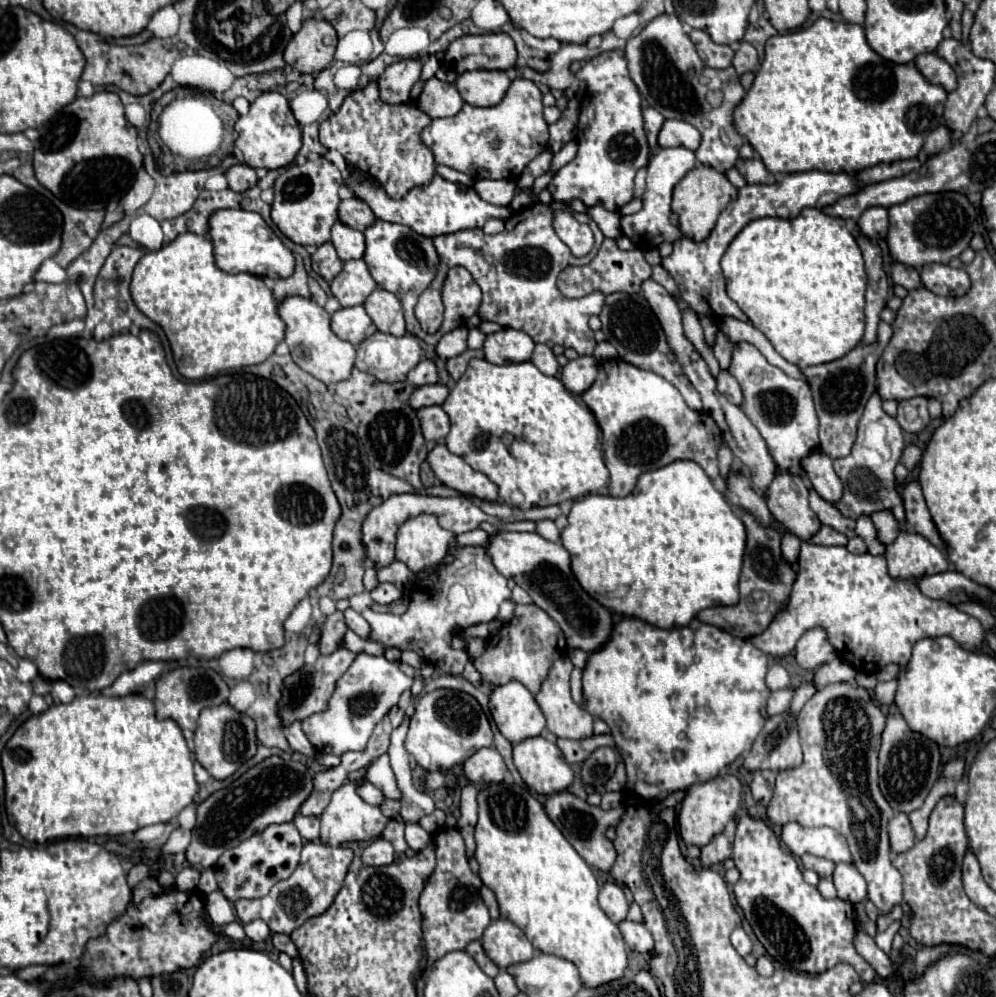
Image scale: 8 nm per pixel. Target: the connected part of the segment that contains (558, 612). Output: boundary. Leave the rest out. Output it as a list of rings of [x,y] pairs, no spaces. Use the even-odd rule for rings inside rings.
[[[498,533],[492,535],[488,545],[488,553],[496,565],[496,569],[504,577],[512,577],[522,589],[528,591],[532,601],[544,609],[556,625],[560,625],[566,645],[570,649],[582,649],[586,653],[600,651],[608,637],[612,635],[612,611],[600,605],[594,597],[590,597],[580,583],[576,581],[570,569],[570,555],[560,543],[546,541],[538,533]]]

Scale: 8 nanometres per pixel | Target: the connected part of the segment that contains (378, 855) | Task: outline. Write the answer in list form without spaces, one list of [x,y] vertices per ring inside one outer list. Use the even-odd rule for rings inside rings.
[[[374,839],[362,853],[364,865],[390,865],[394,861],[394,847],[386,839]]]

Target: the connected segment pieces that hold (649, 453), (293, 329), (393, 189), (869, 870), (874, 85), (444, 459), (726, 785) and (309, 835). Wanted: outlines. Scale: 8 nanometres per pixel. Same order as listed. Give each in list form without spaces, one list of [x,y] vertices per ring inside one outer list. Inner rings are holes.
[[[608,359],[608,361],[600,363],[598,377],[596,377],[594,385],[582,395],[582,401],[590,407],[590,411],[594,413],[594,417],[604,433],[602,451],[604,451],[604,463],[610,471],[608,489],[610,489],[612,497],[626,497],[634,489],[634,485],[642,473],[660,469],[678,459],[696,461],[712,481],[718,479],[720,473],[718,473],[716,451],[718,451],[718,445],[722,439],[718,425],[712,421],[710,415],[700,415],[698,411],[692,411],[686,405],[686,401],[682,399],[680,391],[664,377],[660,377],[652,371],[640,369],[640,367],[628,365],[622,359]]]
[[[288,297],[282,301],[278,307],[278,313],[282,321],[286,323],[286,345],[290,347],[290,355],[300,365],[300,369],[308,371],[328,387],[334,387],[336,383],[344,381],[350,377],[350,371],[354,367],[356,359],[356,349],[352,343],[342,341],[336,337],[330,329],[330,315],[318,307],[312,299],[304,297]]]
[[[372,79],[364,89],[348,93],[342,107],[320,125],[320,141],[336,149],[348,167],[368,173],[392,199],[404,197],[412,187],[422,187],[436,175],[434,155],[422,143],[420,133],[432,119],[416,105],[388,105],[380,99],[378,83]]]
[[[842,681],[818,691],[802,707],[796,721],[804,763],[776,775],[778,787],[774,787],[766,819],[772,825],[784,825],[788,821],[806,827],[826,825],[842,833],[848,839],[856,869],[868,883],[868,899],[880,909],[880,913],[886,913],[892,905],[902,901],[902,875],[892,865],[888,833],[894,853],[908,851],[914,845],[914,831],[908,815],[898,813],[894,817],[892,807],[884,801],[884,795],[878,789],[876,761],[886,717],[870,697],[868,689]],[[824,729],[828,729],[828,735]]]
[[[818,19],[808,29],[780,33],[766,41],[762,67],[744,101],[734,109],[734,121],[770,173],[820,169],[854,175],[880,163],[918,157],[924,137],[942,125],[946,95],[942,85],[924,79],[912,63],[898,65],[880,57],[868,45],[860,25]]]
[[[442,441],[434,445],[426,461],[442,485],[462,495],[470,495],[486,501],[494,501],[498,497],[498,487],[486,475],[474,471],[462,457],[450,453]]]
[[[720,775],[714,777],[706,783],[696,783],[692,787],[688,787],[688,793],[682,801],[682,809],[678,815],[678,825],[680,825],[680,835],[684,839],[686,845],[696,845],[696,847],[704,847],[712,841],[712,837],[720,835],[728,821],[732,821],[736,817],[736,811],[740,809],[740,781],[734,775]]]
[[[298,813],[294,817],[294,825],[306,841],[318,841],[318,835],[320,835],[320,819],[318,817],[304,817]]]

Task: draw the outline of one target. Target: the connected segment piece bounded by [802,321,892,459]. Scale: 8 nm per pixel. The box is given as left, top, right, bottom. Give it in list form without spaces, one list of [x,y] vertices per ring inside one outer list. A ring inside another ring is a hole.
[[[882,321],[878,327],[876,343],[858,345],[842,359],[802,369],[814,393],[816,413],[820,419],[820,447],[832,459],[846,457],[852,451],[852,445],[856,441],[856,427],[862,417],[864,405],[870,399],[870,395],[876,391],[876,361],[880,353],[886,349],[890,337],[892,337],[892,325]]]

